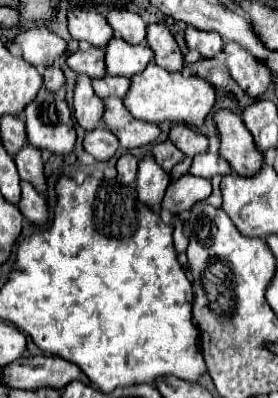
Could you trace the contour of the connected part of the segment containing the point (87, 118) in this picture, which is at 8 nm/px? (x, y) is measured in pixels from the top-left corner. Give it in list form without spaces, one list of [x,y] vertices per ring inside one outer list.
[[[79,76],[77,84],[75,84],[75,102],[73,102],[73,112],[75,118],[79,122],[81,128],[85,128],[87,132],[95,130],[101,122],[101,116],[105,112],[105,104],[103,100],[93,92],[91,86],[91,78],[87,76]]]

